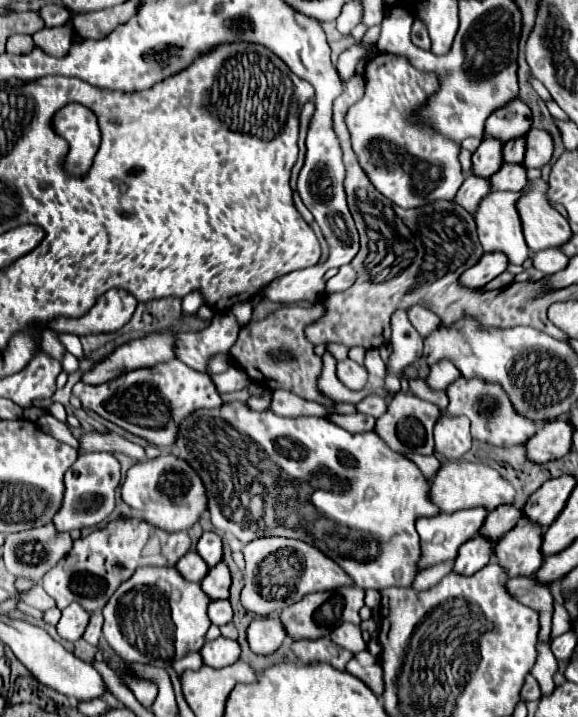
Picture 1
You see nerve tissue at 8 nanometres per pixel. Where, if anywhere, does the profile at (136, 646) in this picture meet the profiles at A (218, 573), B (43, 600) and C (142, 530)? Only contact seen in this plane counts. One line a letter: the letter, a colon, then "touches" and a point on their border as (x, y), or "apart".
A: touches (204, 592)
B: apart
C: touches (131, 576)

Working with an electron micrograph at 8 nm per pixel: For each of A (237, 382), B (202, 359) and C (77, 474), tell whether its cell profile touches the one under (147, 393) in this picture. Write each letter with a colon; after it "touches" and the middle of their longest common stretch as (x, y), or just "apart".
A: touches (213, 382)
B: touches (190, 366)
C: apart

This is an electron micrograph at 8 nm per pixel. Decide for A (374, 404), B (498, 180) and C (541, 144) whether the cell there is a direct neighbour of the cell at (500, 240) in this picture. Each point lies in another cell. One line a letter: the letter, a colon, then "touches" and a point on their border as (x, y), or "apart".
A: apart
B: touches (505, 190)
C: apart

